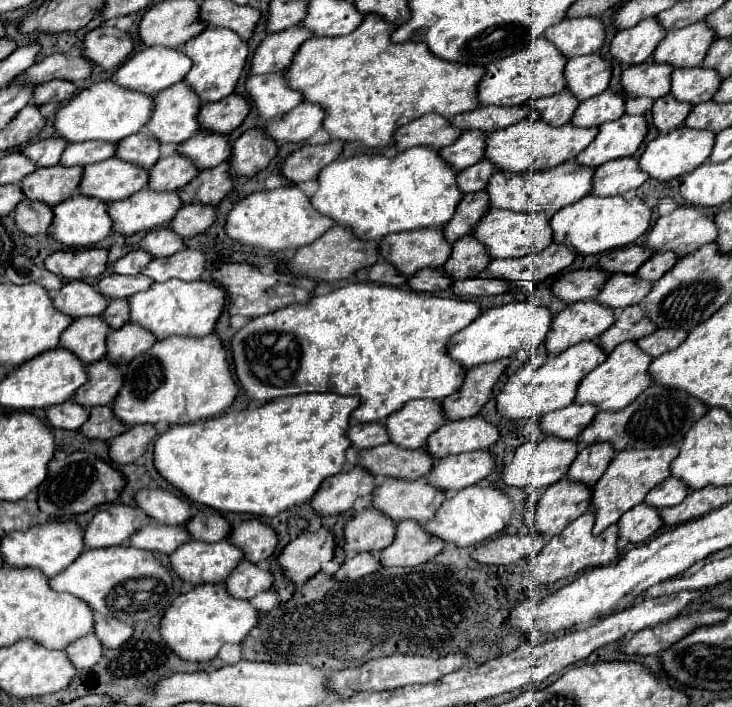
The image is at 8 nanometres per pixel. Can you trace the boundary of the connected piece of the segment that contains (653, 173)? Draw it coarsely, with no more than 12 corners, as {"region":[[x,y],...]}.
{"region":[[678,127],[648,143],[640,167],[660,181],[710,157],[714,131]]}

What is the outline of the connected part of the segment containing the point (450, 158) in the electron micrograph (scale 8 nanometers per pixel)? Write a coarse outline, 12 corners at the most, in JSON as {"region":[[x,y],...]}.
{"region":[[464,131],[440,155],[462,171],[484,159],[486,133]]}

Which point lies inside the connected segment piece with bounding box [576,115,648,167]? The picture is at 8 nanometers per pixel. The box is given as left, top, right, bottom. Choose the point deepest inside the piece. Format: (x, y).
(621, 138)

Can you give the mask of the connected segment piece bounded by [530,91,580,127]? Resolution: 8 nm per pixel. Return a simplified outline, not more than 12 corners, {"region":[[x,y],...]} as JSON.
{"region":[[568,91],[532,101],[550,125],[568,123],[578,99]]}

